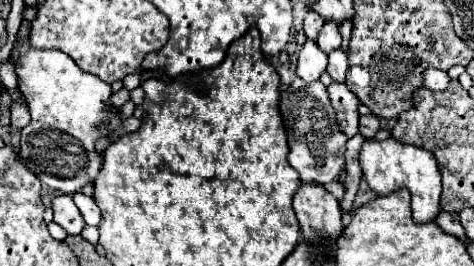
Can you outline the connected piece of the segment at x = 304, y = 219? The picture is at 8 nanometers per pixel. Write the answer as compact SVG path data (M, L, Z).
M302 182L294 194L294 210L308 242L320 238L336 240L344 228L338 200L322 184Z

